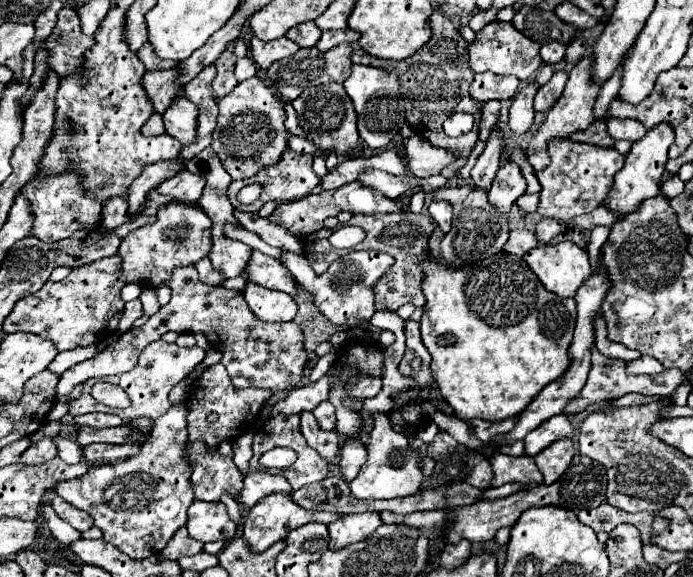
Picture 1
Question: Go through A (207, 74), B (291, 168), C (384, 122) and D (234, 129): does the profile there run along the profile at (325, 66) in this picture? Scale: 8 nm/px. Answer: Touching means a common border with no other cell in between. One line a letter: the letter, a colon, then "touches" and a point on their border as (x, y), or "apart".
A: apart
B: apart
C: touches (350, 73)
D: touches (274, 91)

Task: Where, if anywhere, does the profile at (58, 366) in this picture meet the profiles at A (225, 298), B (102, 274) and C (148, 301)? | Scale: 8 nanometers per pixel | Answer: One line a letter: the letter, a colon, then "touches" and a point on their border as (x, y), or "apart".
A: touches (79, 362)
B: touches (79, 346)
C: apart

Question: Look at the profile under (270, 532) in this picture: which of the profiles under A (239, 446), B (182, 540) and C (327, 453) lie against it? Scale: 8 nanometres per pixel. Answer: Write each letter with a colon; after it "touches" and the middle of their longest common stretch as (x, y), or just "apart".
A: apart
B: apart
C: apart

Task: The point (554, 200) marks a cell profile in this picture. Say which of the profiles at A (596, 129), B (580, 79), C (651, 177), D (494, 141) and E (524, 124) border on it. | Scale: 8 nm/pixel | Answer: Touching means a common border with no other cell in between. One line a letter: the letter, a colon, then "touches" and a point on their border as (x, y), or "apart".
A: touches (591, 144)
B: touches (548, 152)
C: touches (613, 180)
D: apart
E: apart

